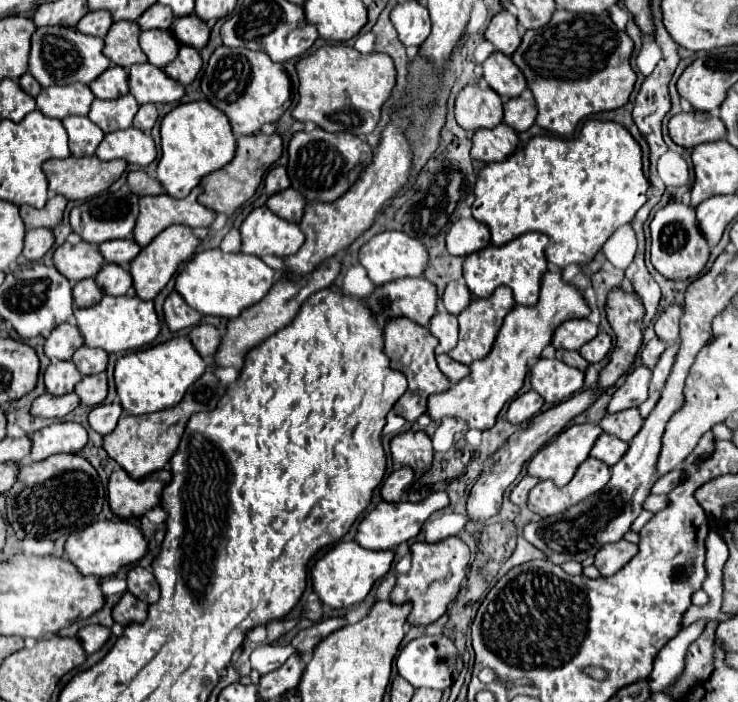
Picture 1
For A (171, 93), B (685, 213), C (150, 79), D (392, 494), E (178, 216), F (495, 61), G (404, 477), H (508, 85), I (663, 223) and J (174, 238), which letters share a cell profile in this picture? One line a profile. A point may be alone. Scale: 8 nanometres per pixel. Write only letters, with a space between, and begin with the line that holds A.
A C
B I
D G
E
F H
J

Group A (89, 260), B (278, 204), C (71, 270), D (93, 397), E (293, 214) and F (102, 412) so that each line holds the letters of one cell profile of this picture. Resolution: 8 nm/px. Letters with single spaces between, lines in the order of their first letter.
A C
B E
D
F

